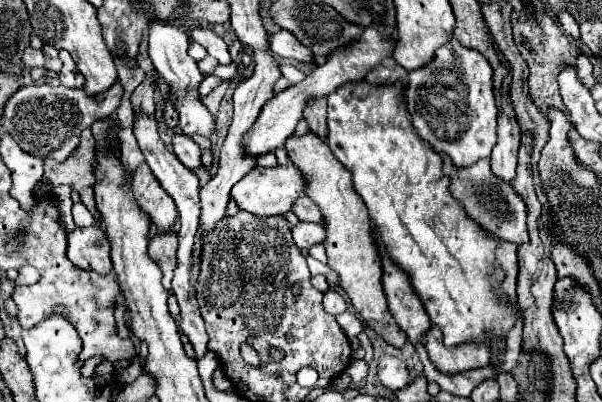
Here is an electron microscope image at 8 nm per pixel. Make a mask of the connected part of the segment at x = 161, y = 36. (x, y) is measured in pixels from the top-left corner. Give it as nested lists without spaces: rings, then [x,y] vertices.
[[[151,20],[151,26],[149,26],[149,58],[153,60],[157,74],[169,86],[169,100],[175,106],[175,110],[179,112],[179,124],[177,126],[187,136],[211,138],[211,134],[215,134],[217,122],[215,122],[213,114],[207,110],[207,106],[201,102],[199,86],[203,82],[203,74],[199,72],[197,62],[187,54],[187,48],[189,48],[189,38],[181,28],[169,26],[169,24],[159,22],[159,20]]]

